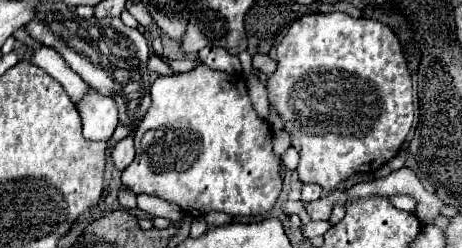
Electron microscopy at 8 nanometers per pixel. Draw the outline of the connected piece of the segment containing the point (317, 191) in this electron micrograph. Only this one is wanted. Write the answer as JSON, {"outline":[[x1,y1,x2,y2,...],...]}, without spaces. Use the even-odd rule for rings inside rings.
{"outline":[[303,184,301,186,301,200,303,202,313,202,323,196,323,188,319,184]]}

